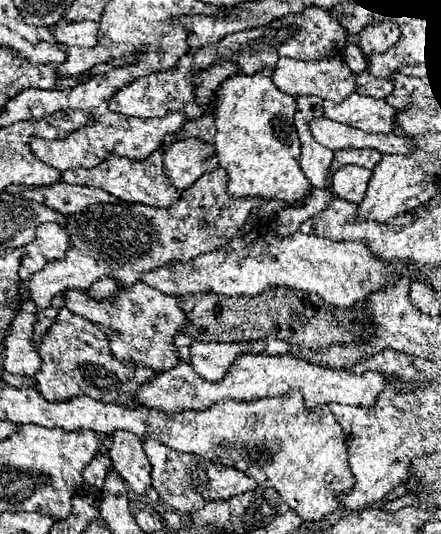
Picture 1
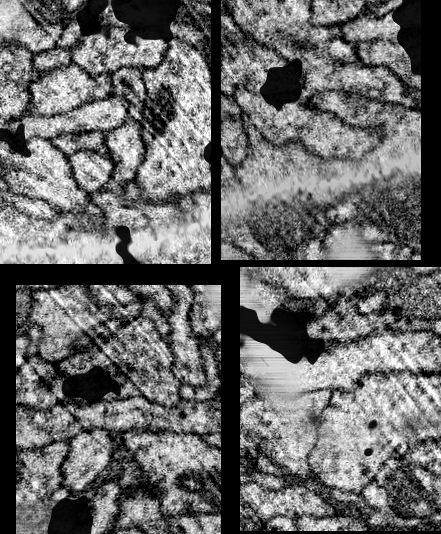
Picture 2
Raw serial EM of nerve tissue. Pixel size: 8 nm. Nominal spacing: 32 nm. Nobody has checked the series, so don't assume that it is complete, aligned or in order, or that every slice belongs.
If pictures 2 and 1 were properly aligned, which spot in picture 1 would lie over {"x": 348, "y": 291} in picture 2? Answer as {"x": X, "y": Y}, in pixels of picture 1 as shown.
{"x": 320, "y": 302}

